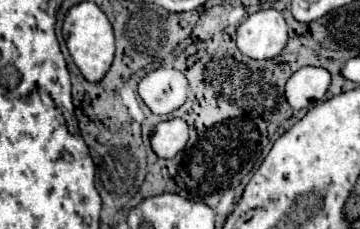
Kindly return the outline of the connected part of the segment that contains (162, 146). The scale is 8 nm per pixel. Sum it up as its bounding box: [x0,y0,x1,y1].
[150,118,188,158]

